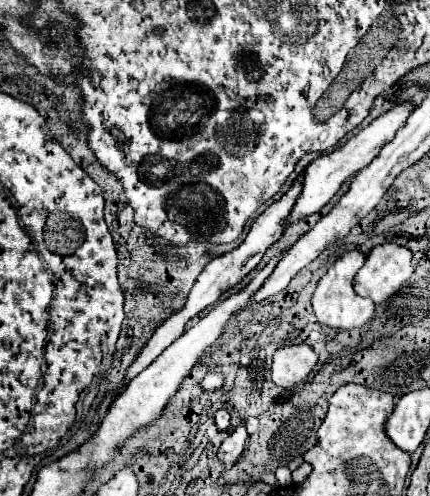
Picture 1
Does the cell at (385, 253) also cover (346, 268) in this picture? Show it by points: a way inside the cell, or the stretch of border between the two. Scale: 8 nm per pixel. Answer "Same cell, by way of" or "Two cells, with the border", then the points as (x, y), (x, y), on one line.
Two cells, with the border (367, 254), (364, 266), (354, 276), (353, 287), (360, 296), (372, 299), (375, 305)

